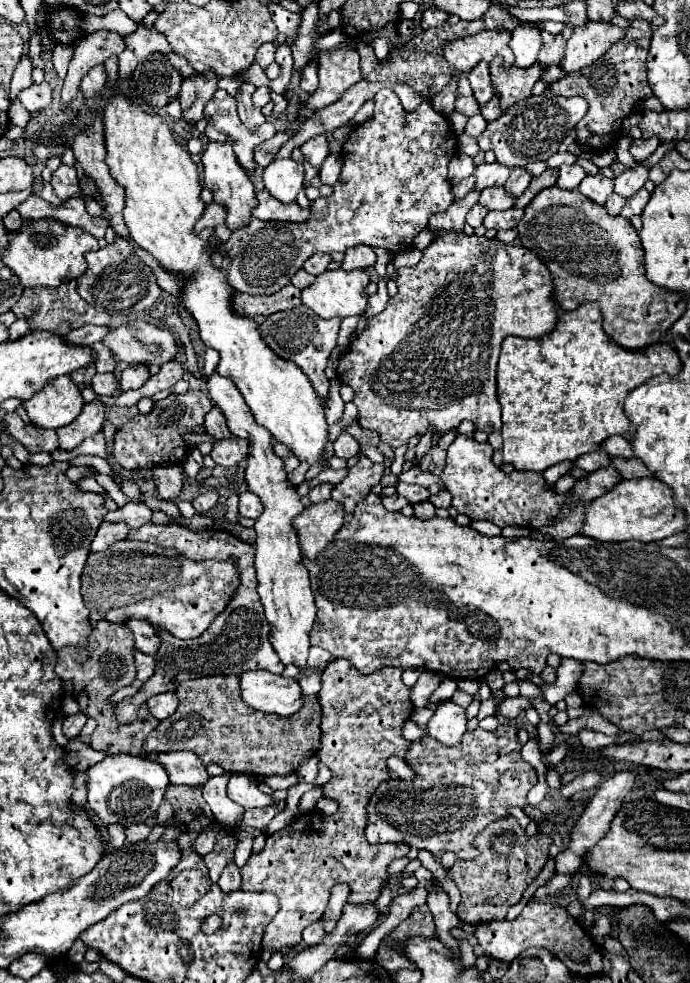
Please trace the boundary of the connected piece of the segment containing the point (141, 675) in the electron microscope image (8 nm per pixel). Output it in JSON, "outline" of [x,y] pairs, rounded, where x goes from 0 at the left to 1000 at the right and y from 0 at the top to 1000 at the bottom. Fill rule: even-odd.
{"outline":[[[194,660],[194,672],[197,672],[197,691],[212,693],[223,683],[223,670],[217,666],[206,666],[206,662]]]}

